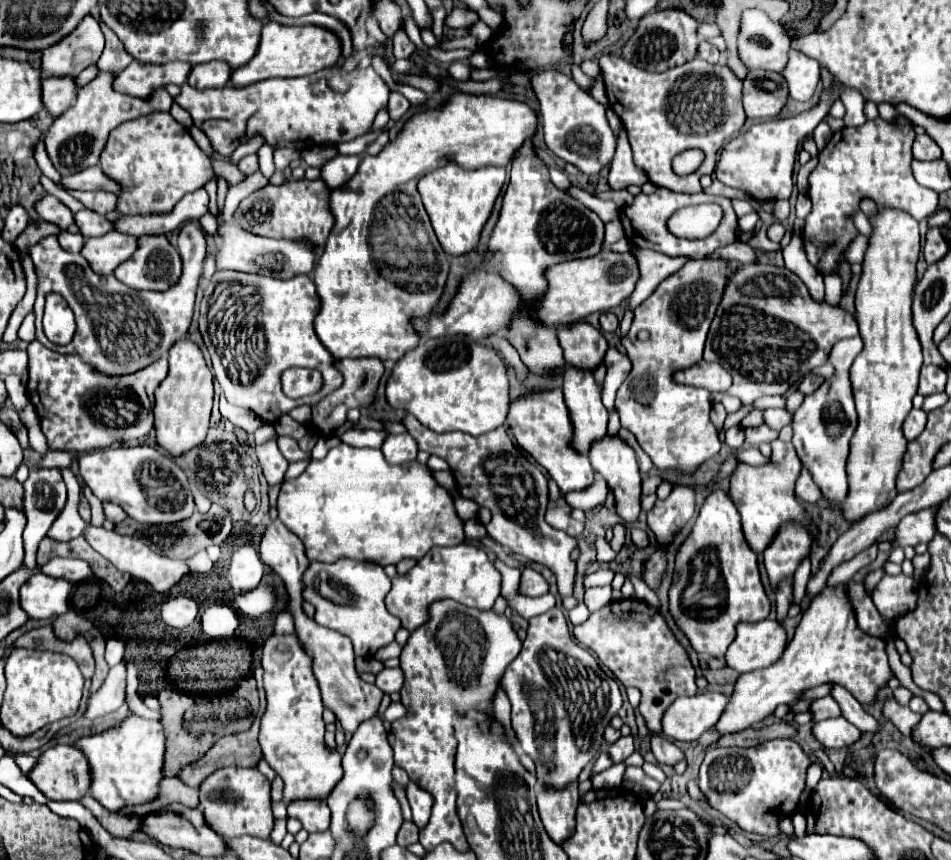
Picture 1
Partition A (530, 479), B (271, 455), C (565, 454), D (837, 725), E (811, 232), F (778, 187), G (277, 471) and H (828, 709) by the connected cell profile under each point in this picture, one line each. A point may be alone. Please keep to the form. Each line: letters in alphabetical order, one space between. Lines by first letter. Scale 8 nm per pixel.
A
B G
C
D
E
F
H

